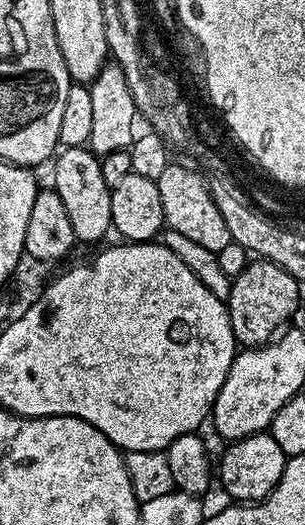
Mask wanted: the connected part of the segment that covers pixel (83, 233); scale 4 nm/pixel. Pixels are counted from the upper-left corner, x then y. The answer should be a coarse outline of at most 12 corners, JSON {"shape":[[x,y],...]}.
{"shape":[[67,147],[53,163],[79,244],[112,227],[110,187],[99,156]]}

